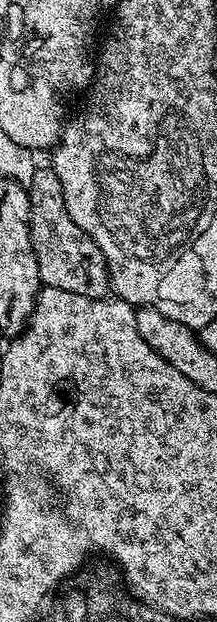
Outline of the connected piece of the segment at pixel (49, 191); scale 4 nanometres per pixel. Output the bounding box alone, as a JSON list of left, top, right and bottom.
[26,167,112,300]

